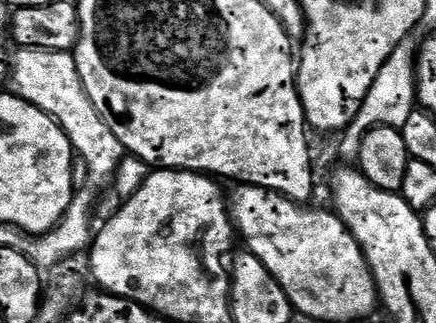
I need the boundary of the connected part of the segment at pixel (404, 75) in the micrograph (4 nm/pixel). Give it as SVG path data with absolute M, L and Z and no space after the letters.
M411 40L404 41L392 52L390 59L386 59L386 63L382 63L382 71L378 71L378 79L374 79L358 115L354 115L354 119L348 124L348 128L343 130L342 136L339 138L339 140L341 139L340 157L344 160L341 162L352 163L359 158L362 139L371 129L385 125L400 130L406 123L406 119L410 119L410 115L417 109L416 59L418 49L415 44L413 46L412 44Z

